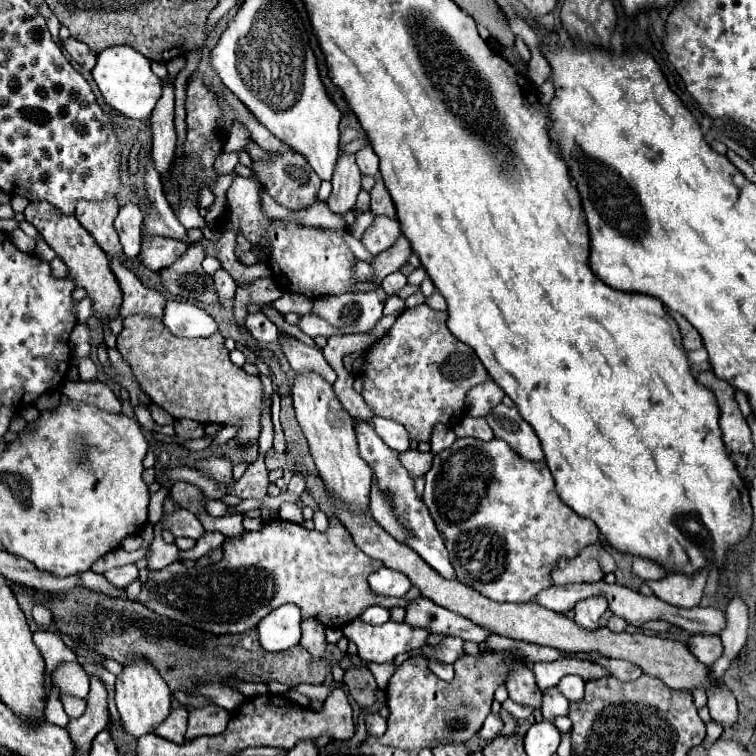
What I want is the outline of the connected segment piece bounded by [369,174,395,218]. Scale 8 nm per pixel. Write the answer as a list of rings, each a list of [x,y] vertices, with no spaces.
[[[377,174],[375,178],[377,178],[377,184],[369,192],[371,194],[371,212],[375,216],[391,216],[391,218],[395,218],[395,206],[393,206],[391,196],[389,196],[389,192],[387,192],[381,176]]]

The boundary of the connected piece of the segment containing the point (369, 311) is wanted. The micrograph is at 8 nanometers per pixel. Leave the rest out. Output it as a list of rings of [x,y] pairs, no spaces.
[[[381,286],[365,294],[351,294],[351,302],[345,302],[345,294],[321,296],[315,298],[315,312],[345,334],[369,332],[383,316],[383,300]]]

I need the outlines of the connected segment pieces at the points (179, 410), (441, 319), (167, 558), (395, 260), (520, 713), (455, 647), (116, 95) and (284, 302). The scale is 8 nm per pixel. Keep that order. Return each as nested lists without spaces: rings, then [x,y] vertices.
[[[135,314],[123,320],[123,332],[117,336],[117,350],[129,362],[141,390],[175,420],[189,418],[203,426],[237,426],[235,438],[239,440],[239,446],[247,448],[257,442],[267,400],[261,378],[247,374],[229,360],[229,352],[223,346],[223,336],[219,332],[207,338],[177,338],[163,328],[159,318]]]
[[[427,304],[405,308],[397,322],[391,326],[391,330],[377,340],[365,354],[363,366],[361,366],[361,378],[363,378],[363,398],[373,408],[375,416],[391,418],[399,424],[403,424],[409,432],[411,440],[417,442],[429,442],[433,428],[437,424],[453,426],[457,418],[465,412],[465,394],[481,384],[487,378],[487,370],[467,344],[459,342],[445,324],[447,312],[435,312]]]
[[[162,525],[154,526],[154,540],[148,552],[148,568],[160,570],[178,560],[180,550],[174,543],[167,544],[162,538]]]
[[[399,236],[395,246],[391,246],[387,252],[381,252],[379,256],[373,258],[373,262],[371,262],[373,276],[369,282],[381,284],[385,276],[389,276],[391,272],[397,272],[407,262],[409,254],[411,254],[411,244],[407,242],[405,236]]]
[[[513,700],[503,702],[503,708],[505,708],[509,714],[513,714],[517,720],[527,720],[527,718],[533,714],[533,708],[523,708],[521,704],[515,704]]]
[[[447,636],[443,642],[439,642],[437,646],[431,648],[431,658],[435,662],[453,664],[455,660],[459,660],[459,656],[465,654],[463,644],[465,644],[465,640],[459,640],[457,636]]]
[[[111,46],[97,56],[97,64],[91,70],[105,102],[125,114],[127,118],[147,118],[163,92],[163,80],[153,74],[151,62],[131,46]]]
[[[283,294],[279,300],[275,300],[271,304],[277,312],[281,314],[289,314],[289,312],[297,312],[297,314],[315,314],[313,312],[313,300],[309,300],[303,294]]]

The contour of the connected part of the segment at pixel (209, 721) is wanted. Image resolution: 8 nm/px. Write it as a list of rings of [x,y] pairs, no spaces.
[[[215,704],[205,706],[205,708],[191,708],[185,740],[189,742],[199,736],[217,736],[227,728],[229,718],[231,718],[231,714]]]

